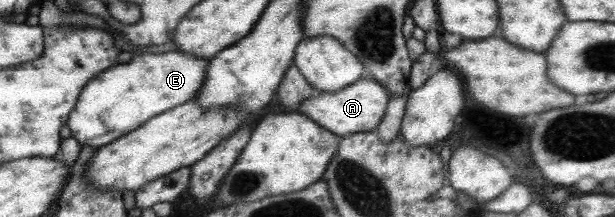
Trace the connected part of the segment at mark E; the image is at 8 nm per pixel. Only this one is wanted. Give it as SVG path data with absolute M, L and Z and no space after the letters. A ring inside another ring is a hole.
M178 51L136 55L132 63L111 67L98 79L90 80L90 85L86 85L79 96L78 109L74 109L67 126L82 146L101 148L109 145L142 127L151 117L192 100L203 86L208 65L209 61L204 58Z

